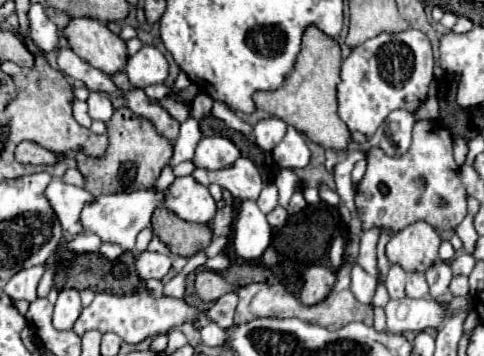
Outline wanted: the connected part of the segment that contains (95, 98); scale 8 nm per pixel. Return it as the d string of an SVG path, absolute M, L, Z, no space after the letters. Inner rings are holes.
M91 92L87 104L89 104L89 116L93 120L107 122L113 116L113 112L115 112L109 96L107 94L101 94L101 92Z

